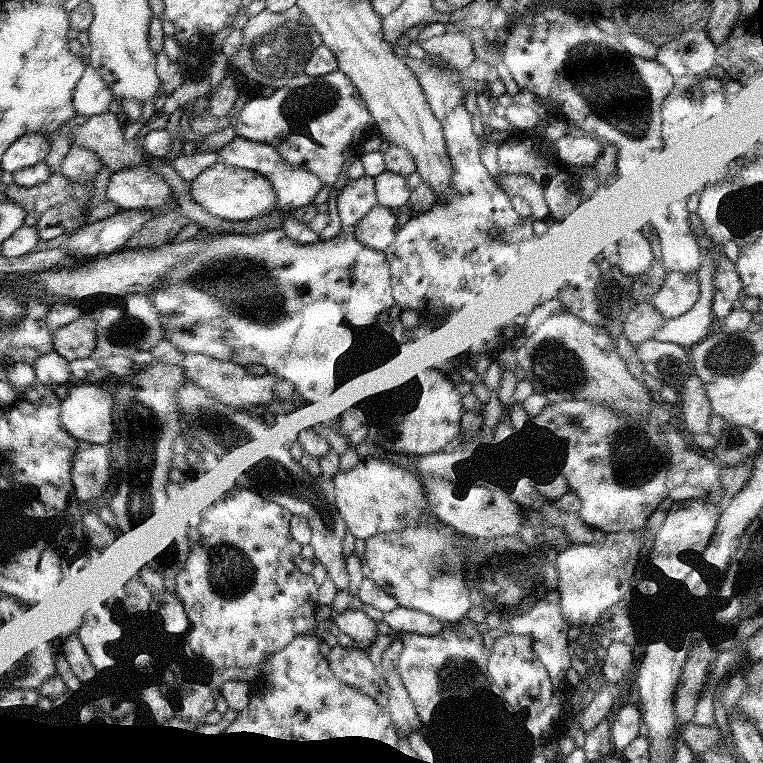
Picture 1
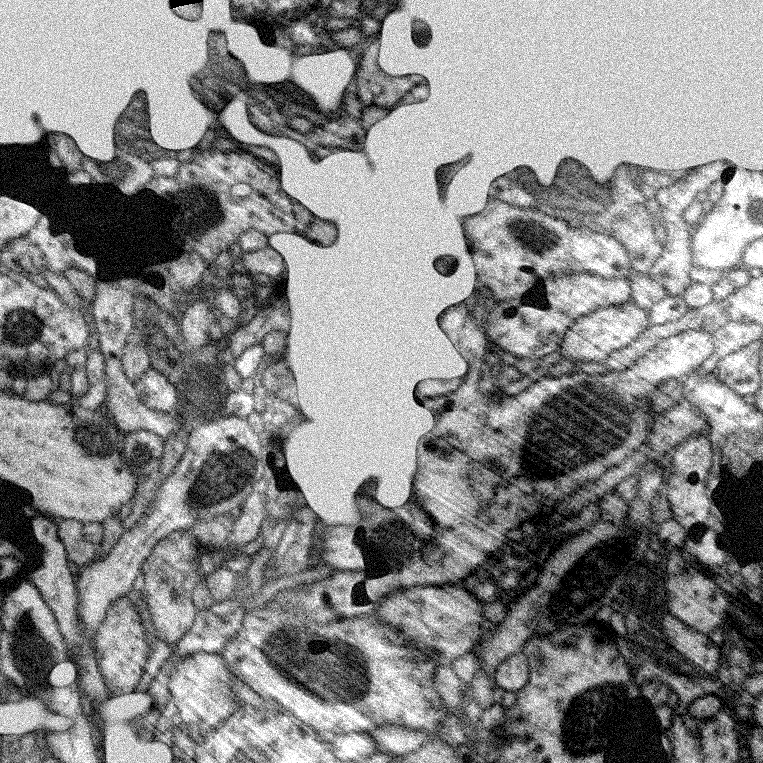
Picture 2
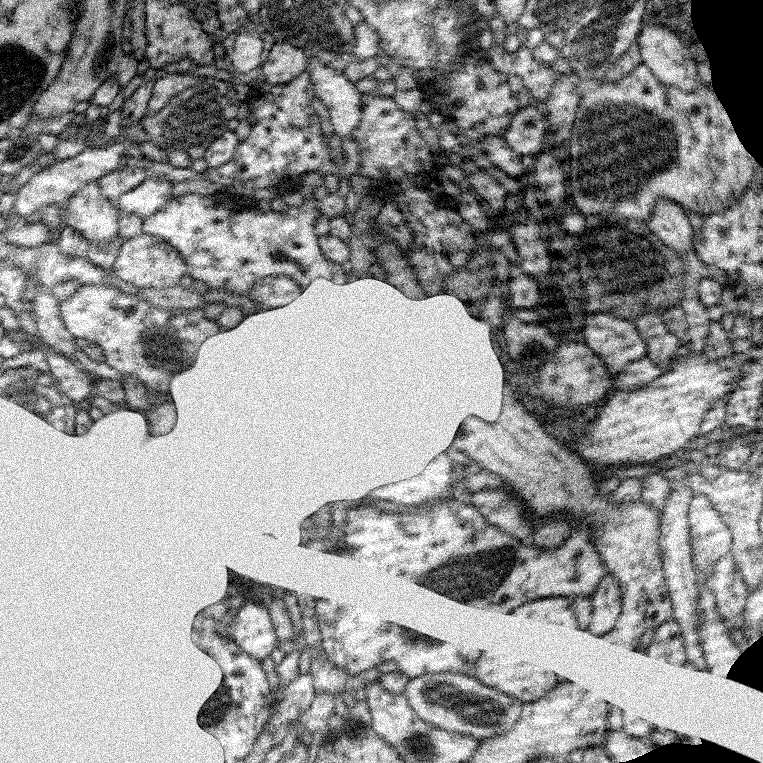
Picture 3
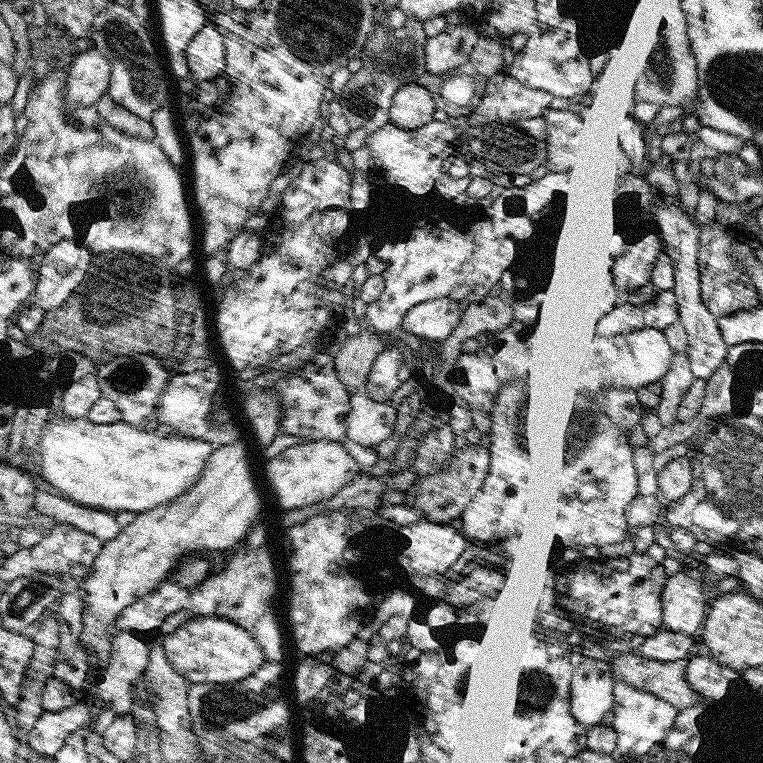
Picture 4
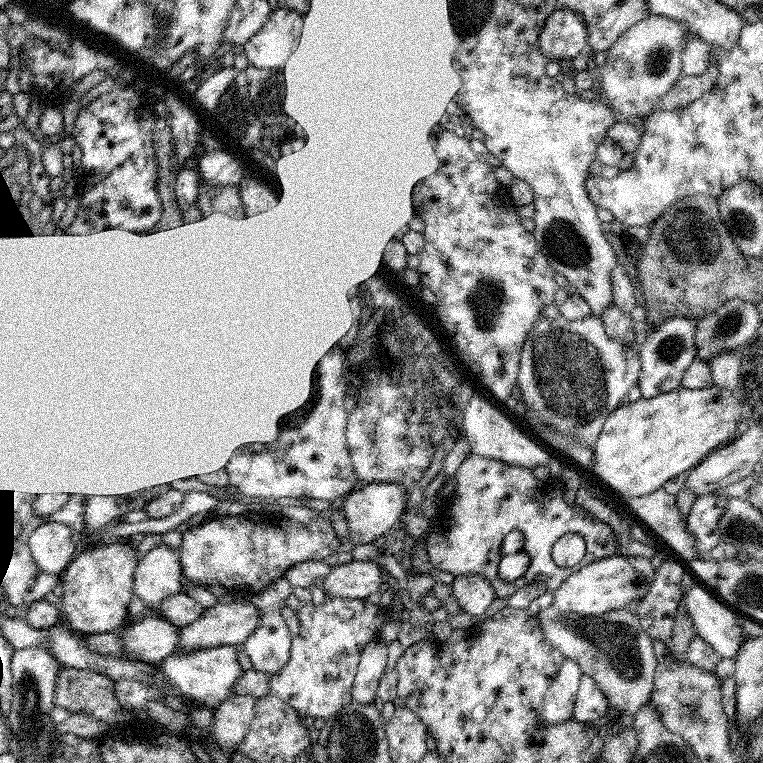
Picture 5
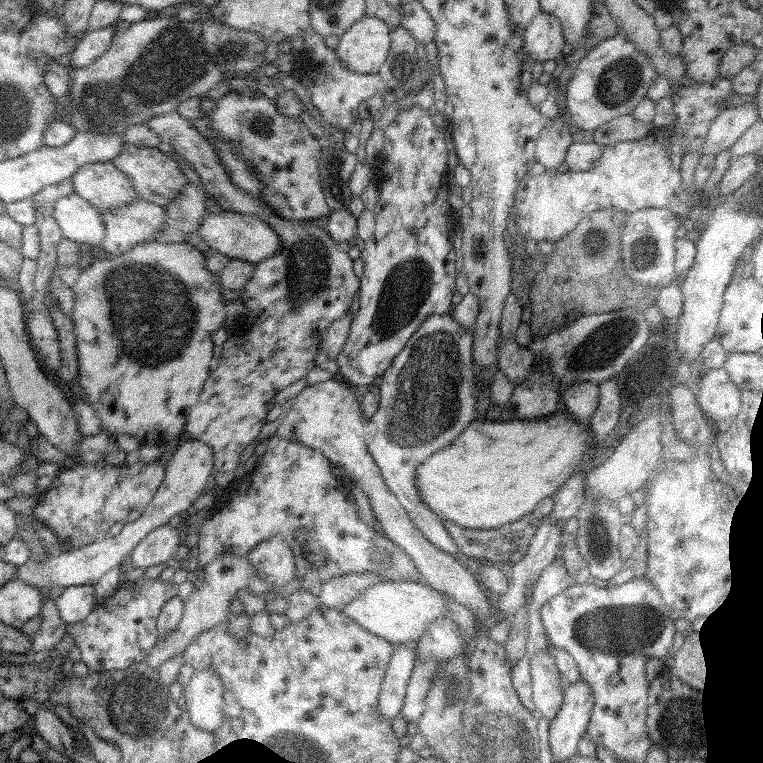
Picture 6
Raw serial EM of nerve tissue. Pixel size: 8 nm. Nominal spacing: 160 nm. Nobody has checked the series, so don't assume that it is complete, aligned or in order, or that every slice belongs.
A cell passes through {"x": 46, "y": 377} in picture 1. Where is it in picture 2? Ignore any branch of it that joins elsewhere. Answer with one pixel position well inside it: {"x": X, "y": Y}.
{"x": 706, "y": 545}

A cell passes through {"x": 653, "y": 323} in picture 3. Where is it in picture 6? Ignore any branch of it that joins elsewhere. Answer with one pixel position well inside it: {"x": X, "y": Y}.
{"x": 603, "y": 420}

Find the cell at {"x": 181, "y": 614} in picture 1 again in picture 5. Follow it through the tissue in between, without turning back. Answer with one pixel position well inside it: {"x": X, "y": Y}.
{"x": 268, "y": 645}

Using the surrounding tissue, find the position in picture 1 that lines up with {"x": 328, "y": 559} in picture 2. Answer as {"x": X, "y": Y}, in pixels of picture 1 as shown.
{"x": 438, "y": 449}

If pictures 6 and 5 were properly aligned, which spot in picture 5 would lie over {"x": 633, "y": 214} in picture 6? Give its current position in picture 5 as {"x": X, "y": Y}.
{"x": 717, "y": 193}

